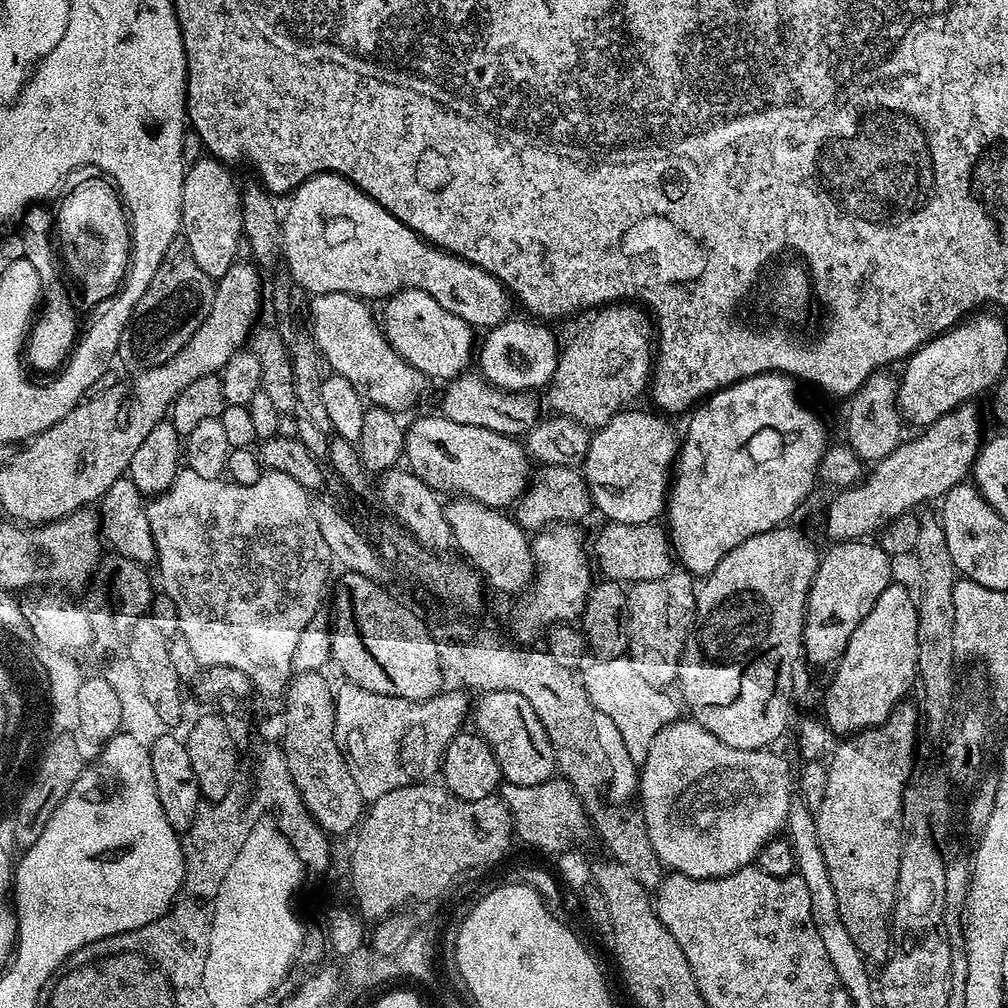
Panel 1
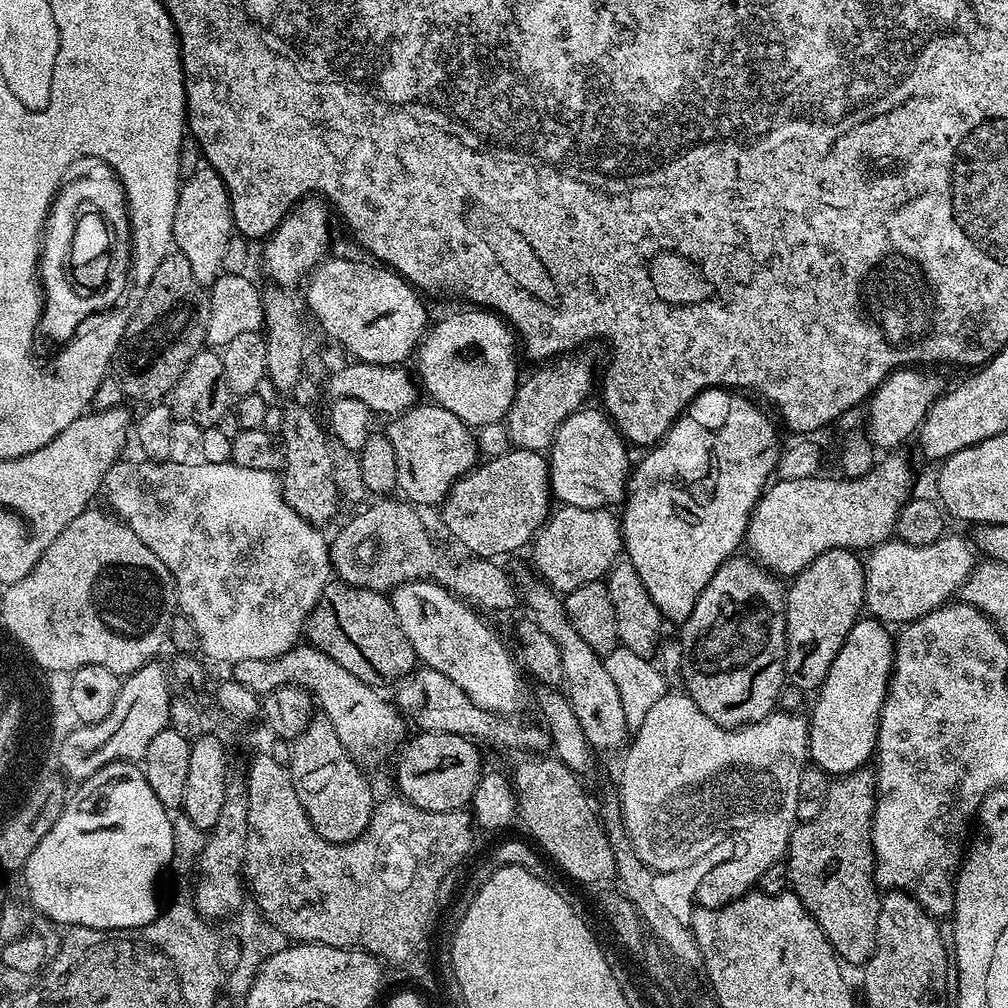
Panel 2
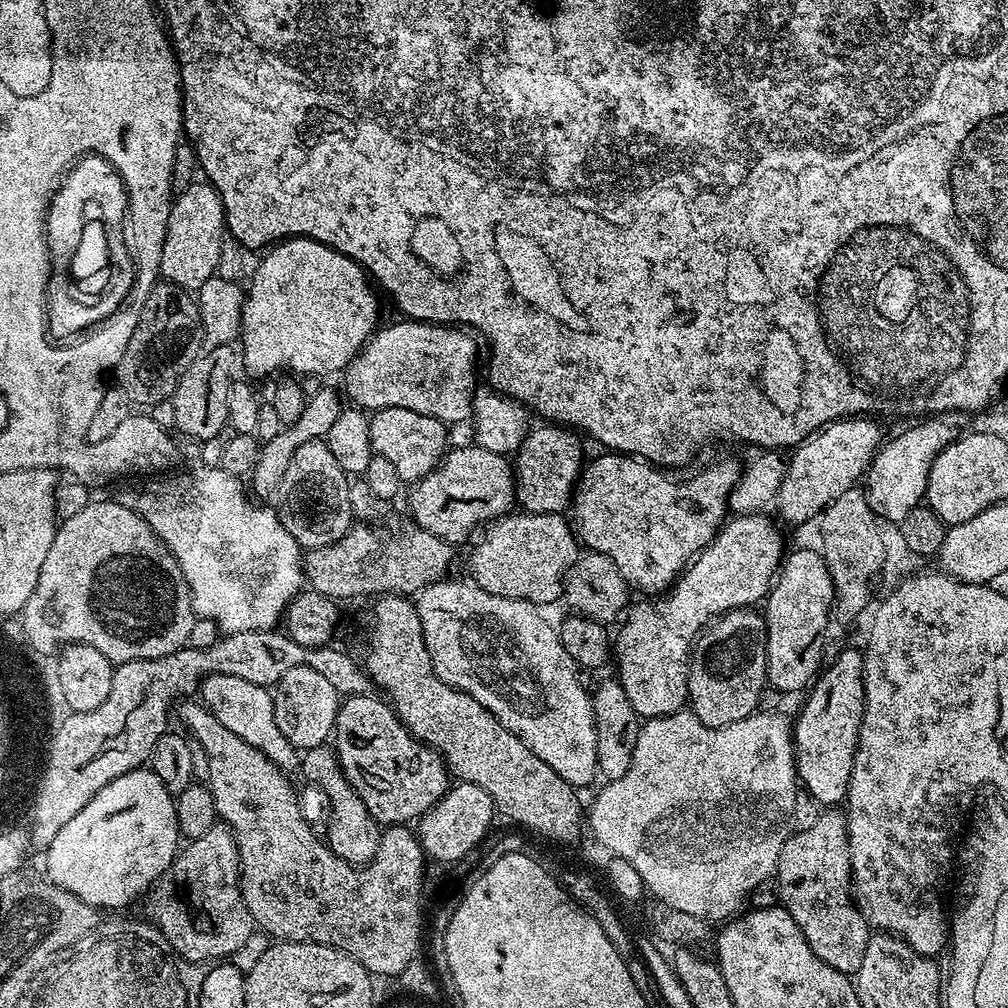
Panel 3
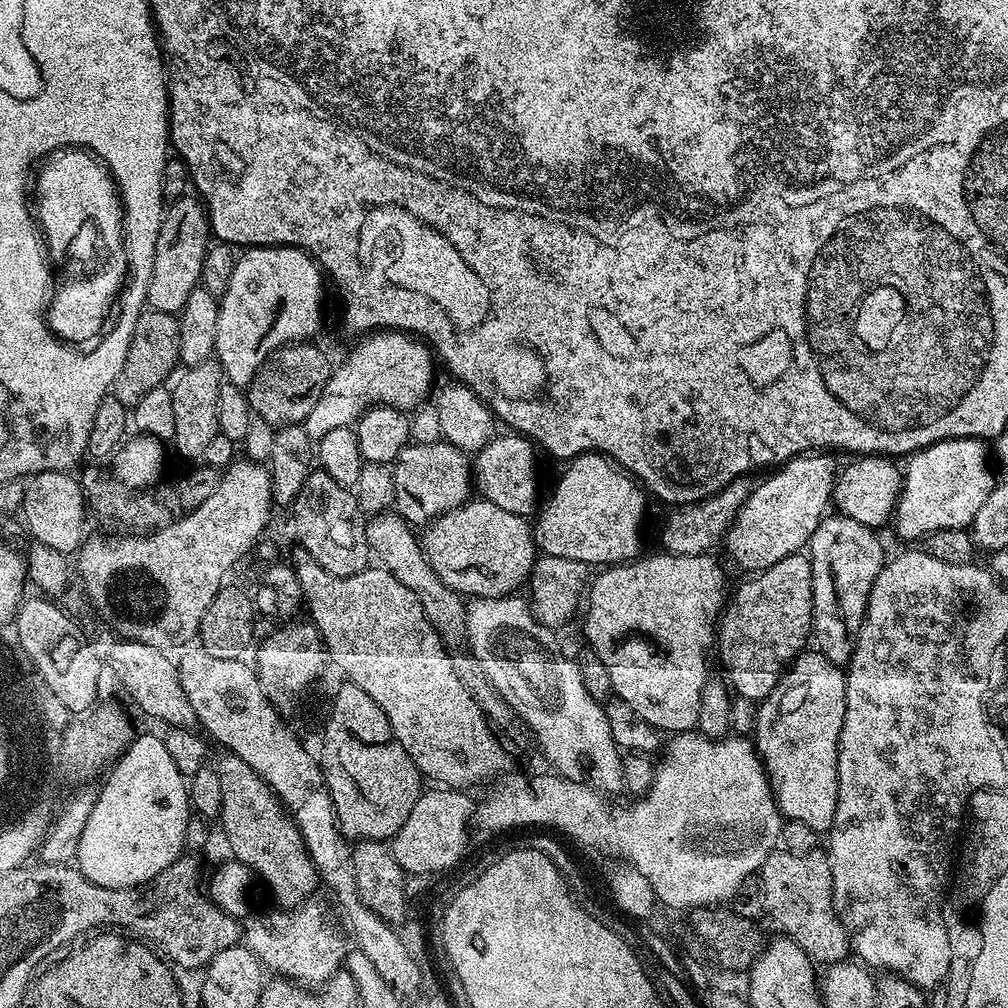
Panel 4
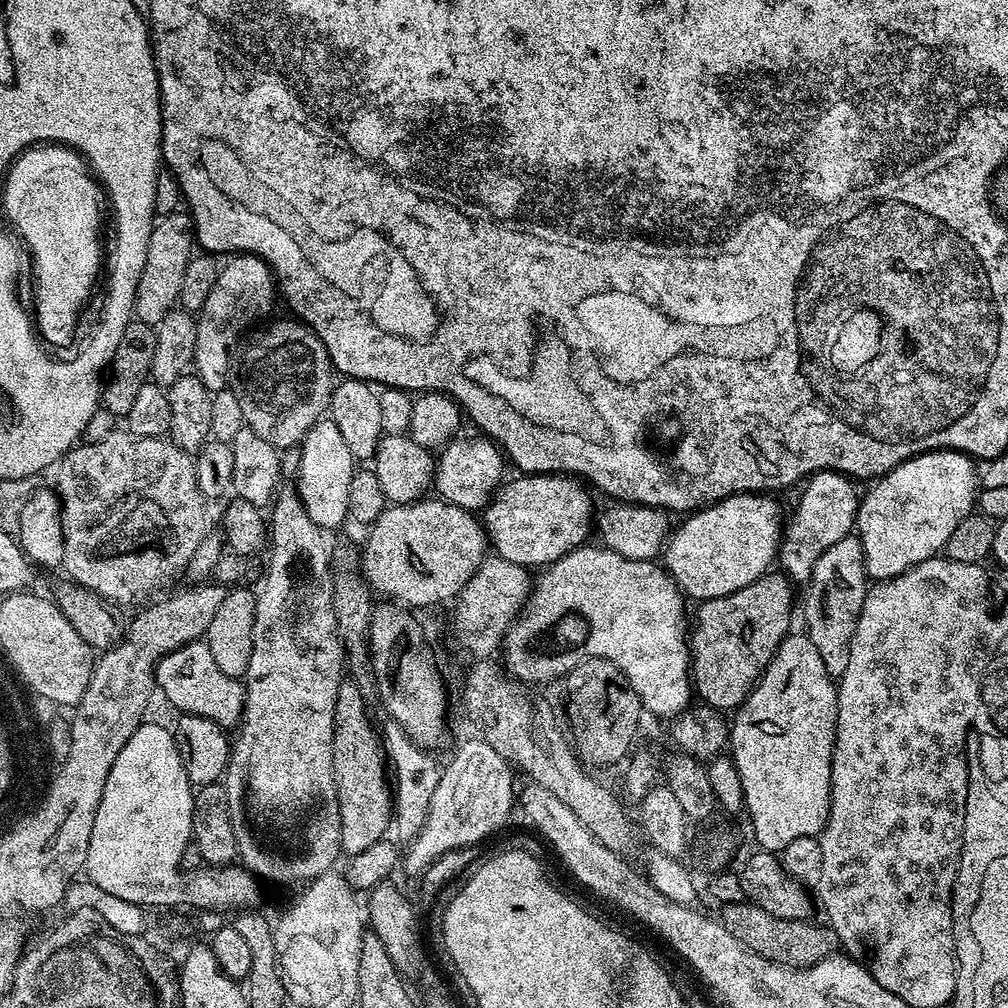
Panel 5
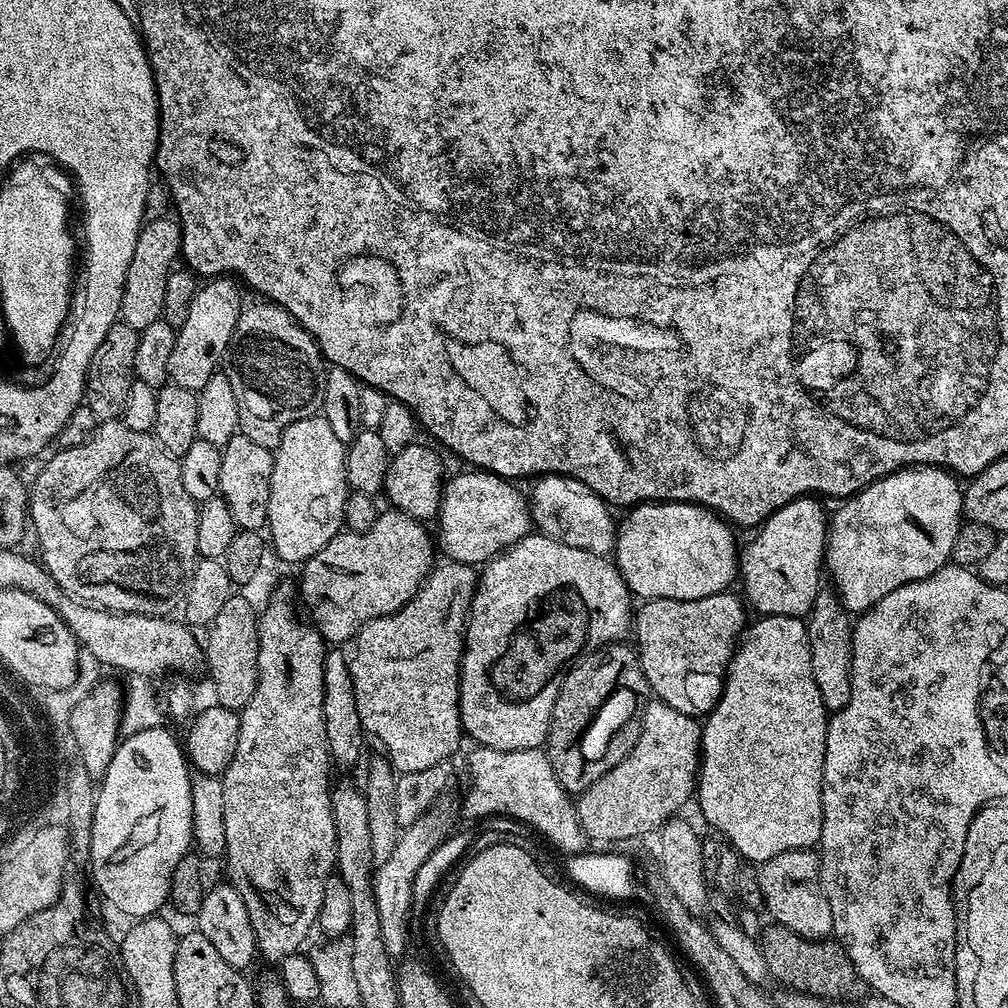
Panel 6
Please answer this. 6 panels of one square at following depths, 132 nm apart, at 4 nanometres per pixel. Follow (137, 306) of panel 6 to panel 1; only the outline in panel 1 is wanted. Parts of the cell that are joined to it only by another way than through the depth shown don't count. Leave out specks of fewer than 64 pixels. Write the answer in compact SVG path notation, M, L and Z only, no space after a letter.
M202 158L198 162L187 165L182 186L182 218L180 227L182 239L188 253L198 262L198 270L206 274L213 282L222 278L232 264L237 263L236 251L242 248L242 206L240 205L241 189L236 188L236 180L227 163L215 158Z

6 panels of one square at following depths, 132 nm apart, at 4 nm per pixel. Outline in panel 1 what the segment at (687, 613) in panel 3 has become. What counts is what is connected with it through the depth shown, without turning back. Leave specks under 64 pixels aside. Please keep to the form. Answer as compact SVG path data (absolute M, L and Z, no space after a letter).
M972 402L962 404L942 418L938 418L921 431L924 432L921 436L916 436L913 440L905 439L892 451L891 456L875 461L873 468L876 469L869 476L867 473L860 483L852 488L837 491L836 497L828 504L828 517L824 520L824 528L828 531L829 541L863 540L871 537L871 532L879 533L889 522L901 514L900 496L896 492L908 492L907 507L916 510L919 509L919 504L924 504L927 500L939 501L955 484L965 483L966 477L972 471L972 464L976 461L976 455L982 447L980 412L975 408L976 406Z

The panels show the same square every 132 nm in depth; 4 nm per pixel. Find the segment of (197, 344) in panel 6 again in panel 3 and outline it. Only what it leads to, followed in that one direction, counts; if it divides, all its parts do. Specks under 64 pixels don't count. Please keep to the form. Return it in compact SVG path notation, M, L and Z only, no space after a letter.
M289 238L269 247L264 254L252 281L246 284L244 308L241 310L244 323L240 326L238 344L244 347L242 364L244 360L247 375L268 376L283 368L309 372L312 376L343 373L378 328L376 319L380 316L380 304L376 301L377 289L367 271L346 254L307 238Z

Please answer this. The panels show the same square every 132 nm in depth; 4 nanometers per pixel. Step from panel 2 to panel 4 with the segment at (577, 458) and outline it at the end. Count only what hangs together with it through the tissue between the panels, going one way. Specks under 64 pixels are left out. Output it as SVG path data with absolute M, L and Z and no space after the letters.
M493 435L484 449L475 453L474 484L479 495L494 502L494 506L502 506L502 510L510 510L510 514L528 518L537 511L541 499L540 468L536 465L538 449L527 436L507 435Z

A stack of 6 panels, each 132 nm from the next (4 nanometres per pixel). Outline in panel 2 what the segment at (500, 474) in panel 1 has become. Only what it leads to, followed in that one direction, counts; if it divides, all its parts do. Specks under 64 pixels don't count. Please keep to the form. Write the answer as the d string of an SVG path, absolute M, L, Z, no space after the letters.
M417 402L413 408L401 412L386 428L390 438L390 446L394 446L394 458L398 461L398 482L396 483L399 495L413 505L436 504L443 505L453 484L461 480L467 472L471 472L478 463L478 449L473 429L463 424L458 417L450 414L441 404L431 402Z

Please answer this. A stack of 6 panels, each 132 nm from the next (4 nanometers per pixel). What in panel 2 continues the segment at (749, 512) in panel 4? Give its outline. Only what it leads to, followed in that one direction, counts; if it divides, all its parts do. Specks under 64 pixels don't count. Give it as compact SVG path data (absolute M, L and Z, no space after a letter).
M920 366L910 368L897 368L895 372L888 375L880 385L872 393L867 401L866 409L868 408L868 428L866 427L866 435L873 445L880 450L896 450L903 440L908 440L917 435L920 430L920 423L926 418L926 414L930 410L930 406L936 399L945 391L946 384L943 384L938 377L935 376L935 371L925 370Z

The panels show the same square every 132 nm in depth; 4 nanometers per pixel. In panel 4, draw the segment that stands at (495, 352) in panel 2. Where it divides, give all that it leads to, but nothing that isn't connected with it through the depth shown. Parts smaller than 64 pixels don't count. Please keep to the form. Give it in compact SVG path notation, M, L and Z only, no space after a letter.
M376 330L365 335L348 352L348 357L333 367L314 410L306 414L304 429L313 442L330 430L347 428L373 406L409 410L428 396L432 384L433 353L423 340L407 333Z

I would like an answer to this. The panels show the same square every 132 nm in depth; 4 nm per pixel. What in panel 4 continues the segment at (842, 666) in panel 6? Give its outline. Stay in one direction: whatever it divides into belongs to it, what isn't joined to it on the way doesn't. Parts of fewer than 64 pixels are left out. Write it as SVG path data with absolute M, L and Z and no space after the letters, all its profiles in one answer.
M828 514L808 539L812 562L812 638L817 642L817 651L841 666L852 659L874 578L878 578L886 563L884 544L876 536L877 529L862 526L854 518Z

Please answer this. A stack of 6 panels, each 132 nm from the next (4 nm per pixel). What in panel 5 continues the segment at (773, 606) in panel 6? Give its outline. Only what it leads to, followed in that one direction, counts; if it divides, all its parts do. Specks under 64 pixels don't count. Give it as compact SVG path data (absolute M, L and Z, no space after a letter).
M814 472L807 477L796 510L787 517L778 553L779 571L793 585L807 585L812 577L814 562L818 562L818 558L822 558L822 554L826 554L834 542L842 542L842 538L853 535L862 499L861 489L856 487L858 484L853 477L843 476L840 472Z

